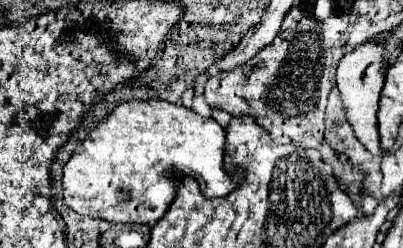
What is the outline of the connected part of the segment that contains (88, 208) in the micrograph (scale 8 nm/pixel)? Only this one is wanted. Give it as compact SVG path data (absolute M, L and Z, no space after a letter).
M134 100L114 108L82 142L82 150L74 152L64 166L64 202L78 214L106 220L110 224L155 224L170 207L176 196L180 180L166 176L168 168L180 170L184 176L194 178L200 184L204 196L226 196L238 184L244 182L244 170L228 174L224 170L226 158L226 130L212 118L202 118L190 108L170 104L166 100Z

